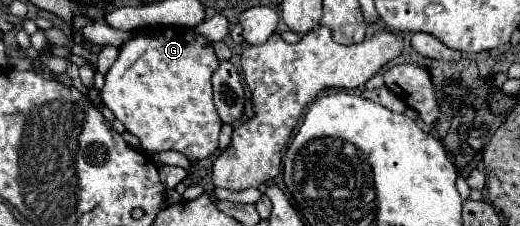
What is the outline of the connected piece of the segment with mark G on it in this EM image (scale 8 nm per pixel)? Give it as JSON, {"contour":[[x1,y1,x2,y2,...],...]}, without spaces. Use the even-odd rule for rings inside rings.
{"contour":[[156,27,148,37,136,37,120,47,120,55,106,73,106,83,100,91,104,105,124,123,124,127,140,139,142,151,146,155,156,155,162,151,180,151,190,161,200,161,218,149,220,117,212,101,210,77,218,67,218,57,206,37,192,33,186,27]]}

